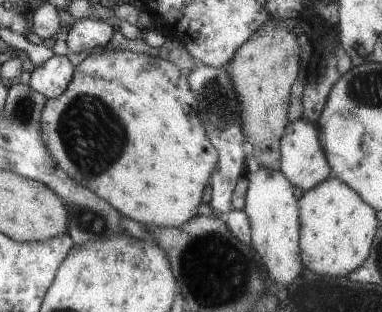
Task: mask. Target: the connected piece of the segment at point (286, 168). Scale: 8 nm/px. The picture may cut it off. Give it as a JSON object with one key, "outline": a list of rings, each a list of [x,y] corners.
{"outline":[[[304,118],[287,122],[279,139],[279,170],[294,187],[306,191],[331,175],[331,169],[325,158],[315,124]]]}

